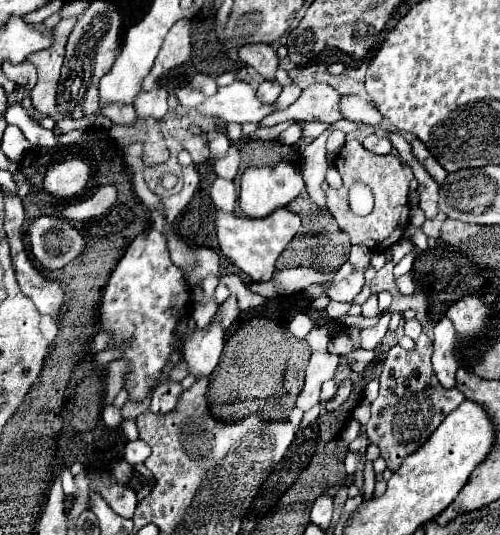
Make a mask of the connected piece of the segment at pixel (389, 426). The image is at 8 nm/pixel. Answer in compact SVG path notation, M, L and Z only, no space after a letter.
M420 334L414 350L394 346L386 354L384 370L380 374L380 394L372 402L372 416L366 424L366 434L380 448L380 458L386 460L386 466L392 472L398 470L408 454L418 450L418 446L430 438L446 414L464 402L460 390L446 390L438 382L430 358L432 340L426 334Z

